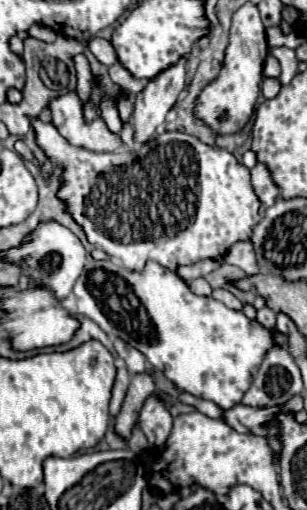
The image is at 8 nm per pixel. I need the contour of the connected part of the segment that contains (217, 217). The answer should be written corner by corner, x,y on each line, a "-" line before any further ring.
34,119
32,125
36,129
36,141
44,149
46,157
64,167
64,185
60,187
58,197
68,203
68,211
74,221
82,225
92,245
102,247
110,257
120,259
130,271
144,269
148,259
154,259
170,271
178,271
182,265
194,265
204,259
222,259
234,243
248,241
252,229
262,219
262,203
254,193
250,169
244,167
228,149
206,145
198,137
180,131
166,131
150,143
148,153
94,153
72,147
52,123

